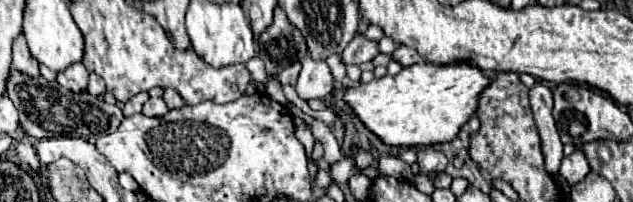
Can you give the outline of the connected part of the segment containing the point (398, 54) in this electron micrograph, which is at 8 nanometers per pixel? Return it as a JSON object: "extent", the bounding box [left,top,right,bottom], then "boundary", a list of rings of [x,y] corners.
{"extent":[393,45,423,67],"boundary":[[[401,45],[401,47],[397,47],[393,51],[393,59],[399,61],[403,67],[415,65],[415,63],[421,63],[423,61],[421,55],[417,55],[417,51],[413,51],[413,47],[405,47],[405,45]]]}

